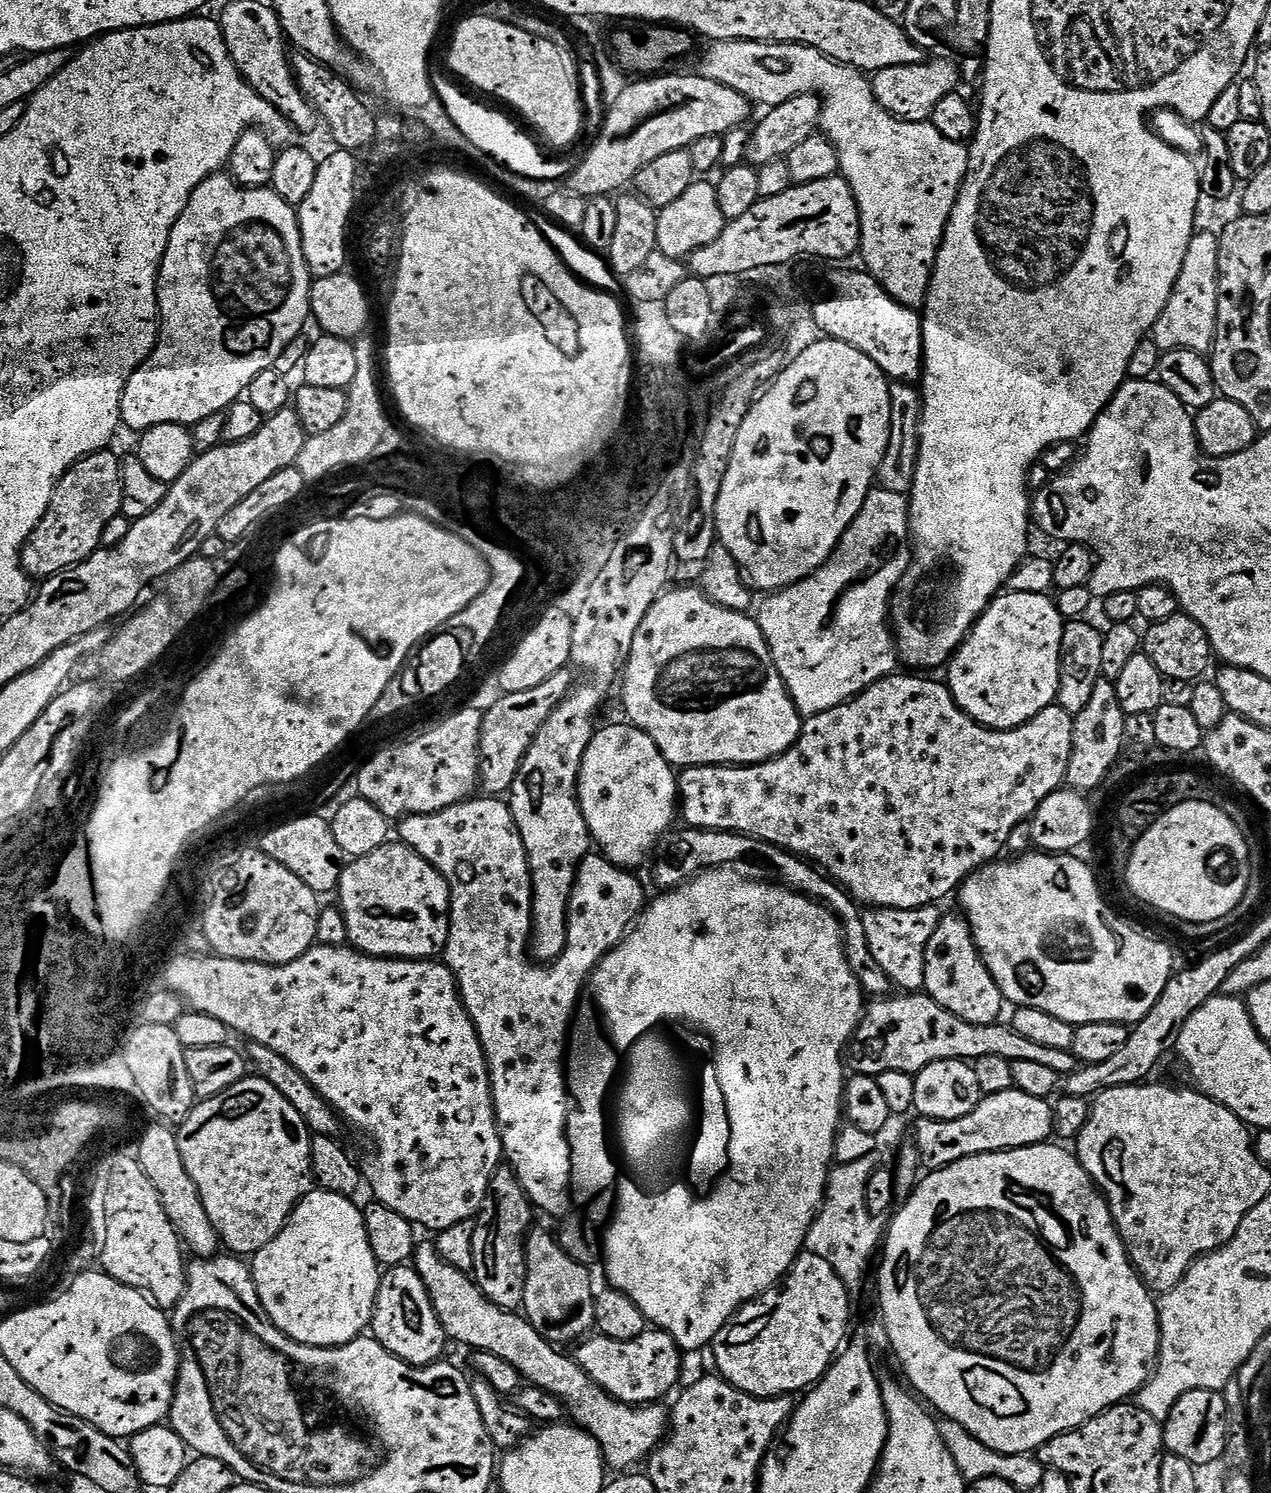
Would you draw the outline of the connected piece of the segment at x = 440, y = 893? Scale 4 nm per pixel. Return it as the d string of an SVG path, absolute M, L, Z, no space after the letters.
M389 842L370 854L355 857L340 875L339 896L338 907L344 911L348 938L357 952L394 960L426 960L439 957L448 945L450 889L444 875L402 842Z

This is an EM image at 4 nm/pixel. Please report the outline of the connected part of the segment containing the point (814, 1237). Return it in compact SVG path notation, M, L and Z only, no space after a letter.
M860 1156L857 1160L848 1160L845 1164L837 1163L828 1173L828 1186L824 1190L824 1200L820 1211L812 1221L806 1241L807 1251L818 1258L826 1258L834 1266L834 1274L842 1278L849 1290L864 1280L868 1272L868 1262L872 1252L879 1247L882 1240L882 1224L866 1206L864 1184L870 1174L878 1167L878 1160L872 1156Z

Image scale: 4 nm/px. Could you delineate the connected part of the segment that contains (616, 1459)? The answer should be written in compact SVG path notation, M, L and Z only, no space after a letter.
M421 1243L417 1247L414 1267L430 1294L445 1337L465 1344L468 1350L494 1353L502 1358L502 1362L510 1362L510 1366L514 1366L514 1370L518 1370L520 1377L531 1387L541 1388L558 1397L566 1405L571 1423L598 1441L609 1469L631 1469L628 1468L631 1464L638 1463L640 1459L641 1463L660 1447L670 1423L669 1409L663 1408L663 1403L633 1406L613 1400L580 1369L571 1355L563 1356L560 1353L563 1351L538 1334L523 1315L499 1308L487 1300L475 1279L469 1273L454 1270L454 1266L442 1259L431 1243Z

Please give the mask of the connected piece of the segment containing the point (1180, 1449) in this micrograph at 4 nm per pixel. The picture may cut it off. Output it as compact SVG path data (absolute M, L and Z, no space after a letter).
M1192 1390L1184 1394L1162 1423L1164 1447L1169 1455L1185 1458L1197 1468L1223 1459L1227 1444L1228 1416L1221 1392Z

